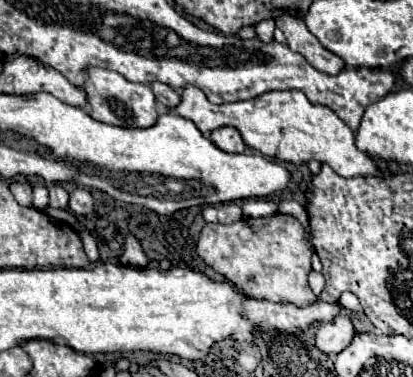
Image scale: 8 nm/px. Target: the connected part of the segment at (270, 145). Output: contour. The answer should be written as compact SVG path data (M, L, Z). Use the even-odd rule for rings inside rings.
M183 87L179 105L171 107L171 113L191 119L199 131L215 131L219 127L235 127L243 135L247 147L289 163L307 163L315 159L327 163L341 177L359 175L383 175L373 159L355 147L355 133L327 107L313 105L303 91L267 91L255 99L213 105L199 87Z

